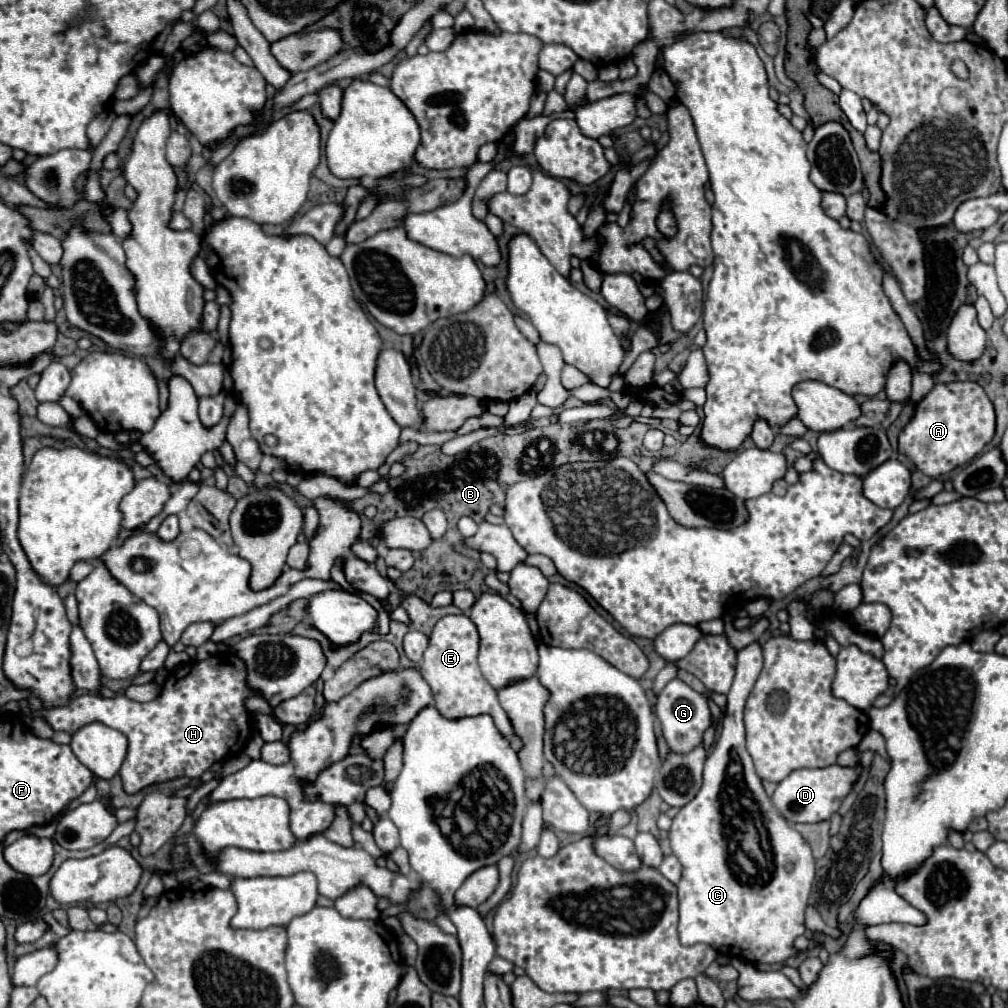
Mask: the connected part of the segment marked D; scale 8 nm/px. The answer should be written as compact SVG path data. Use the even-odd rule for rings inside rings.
M831 764L827 768L795 770L785 780L781 780L781 784L777 784L777 790L773 794L773 804L781 812L781 816L785 816L785 820L791 824L827 820L827 818L831 818L831 814L835 814L839 810L841 798L845 798L853 790L861 772L863 772L861 764L851 766L851 768Z

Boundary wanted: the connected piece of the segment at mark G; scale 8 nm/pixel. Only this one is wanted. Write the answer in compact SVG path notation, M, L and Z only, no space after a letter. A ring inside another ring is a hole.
M675 678L671 680L657 696L657 706L655 706L655 714L661 722L663 728L663 736L669 744L669 748L677 754L687 754L693 748L697 748L701 744L703 732L711 726L711 712L707 706L705 696L701 696L699 692L695 692L693 688L689 688L683 680Z

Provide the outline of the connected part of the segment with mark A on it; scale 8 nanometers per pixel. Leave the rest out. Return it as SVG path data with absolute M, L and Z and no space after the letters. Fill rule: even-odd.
M975 382L935 384L935 388L915 406L915 416L899 434L899 450L927 476L937 478L953 468L965 466L995 436L995 410L985 390Z

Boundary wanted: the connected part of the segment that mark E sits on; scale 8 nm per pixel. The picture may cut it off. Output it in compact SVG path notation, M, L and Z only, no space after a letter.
M467 614L445 616L437 622L437 626L433 628L433 634L429 636L429 646L419 664L419 672L425 678L425 682L431 686L433 704L441 712L441 716L457 718L457 716L491 714L499 732L511 742L511 746L515 750L519 750L521 742L513 734L511 722L497 700L497 692L479 670L477 652L479 652L479 636L477 636L477 628L469 620L469 616Z

